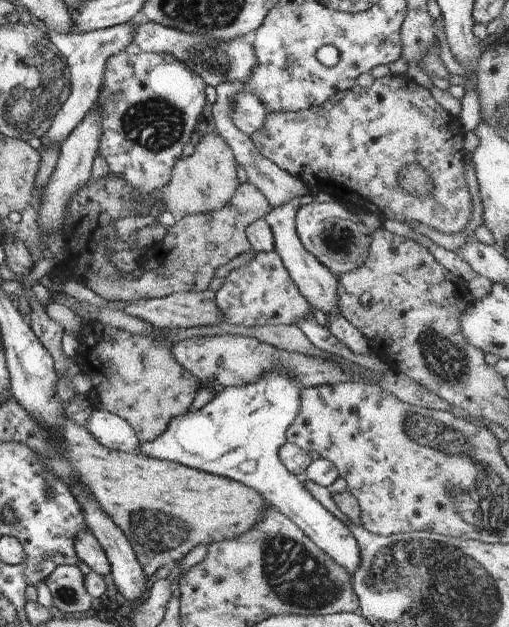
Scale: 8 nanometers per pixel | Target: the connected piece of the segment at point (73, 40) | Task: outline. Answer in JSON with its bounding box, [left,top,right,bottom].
[39,17,141,145]

